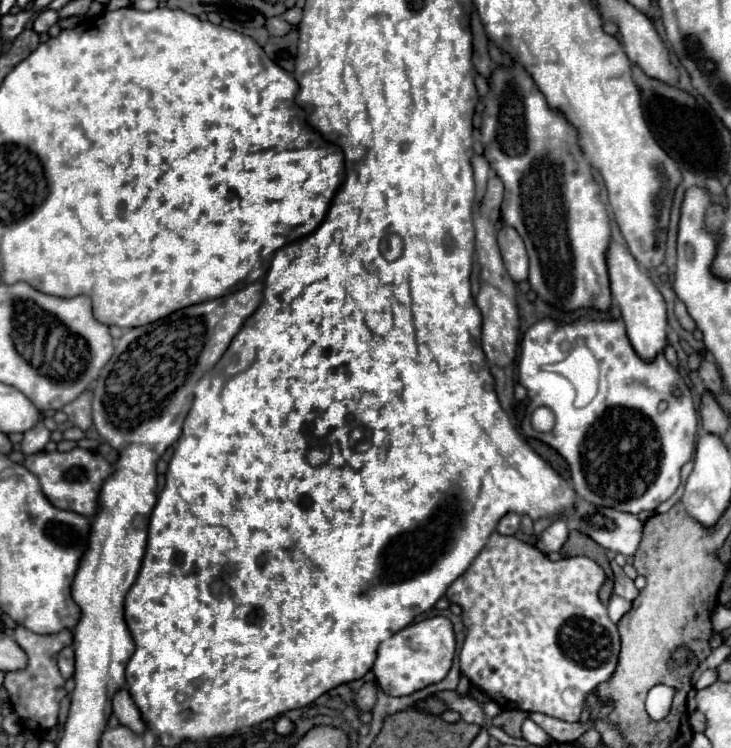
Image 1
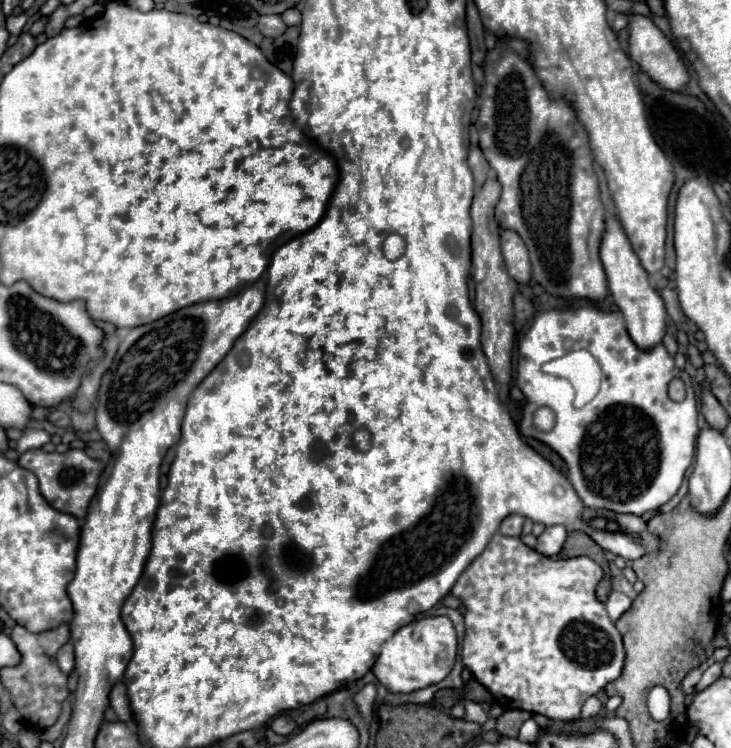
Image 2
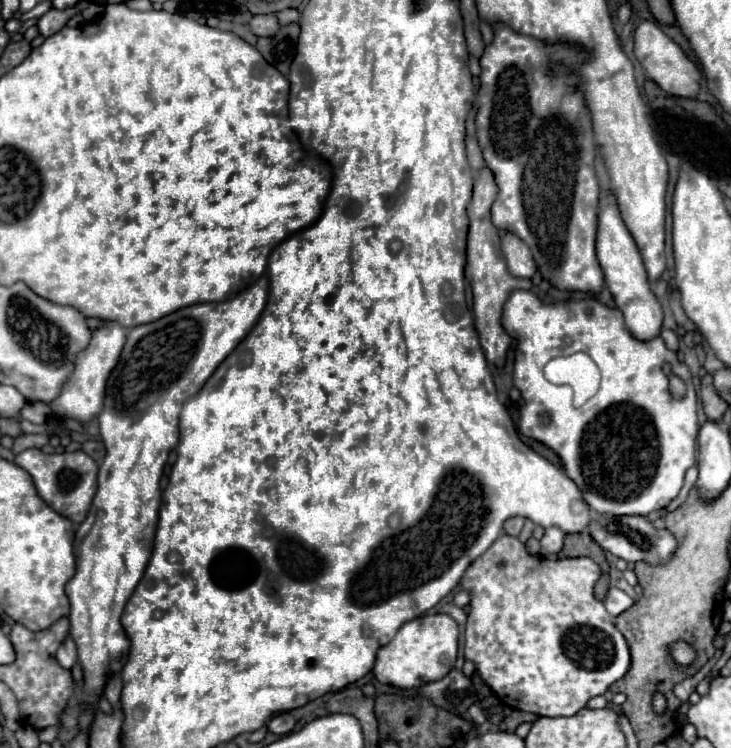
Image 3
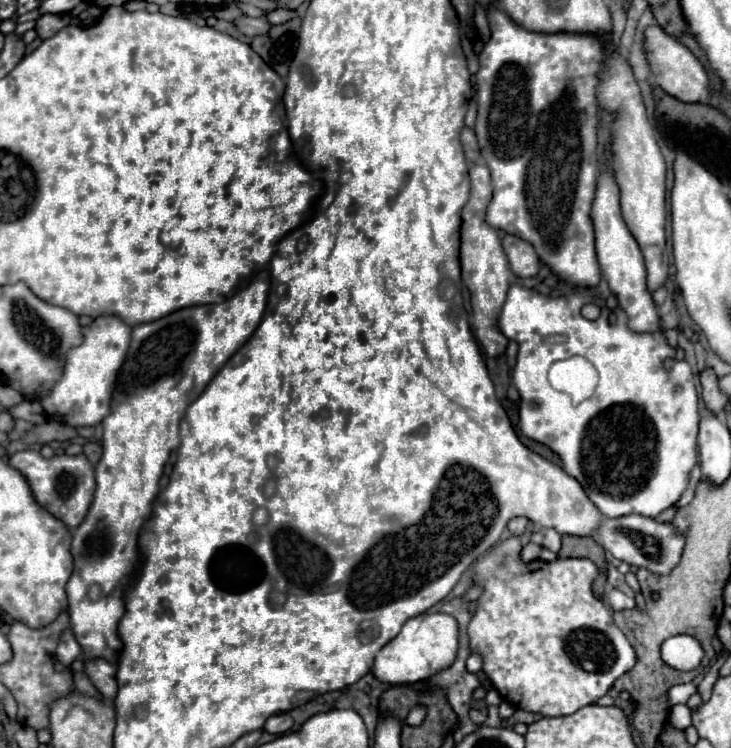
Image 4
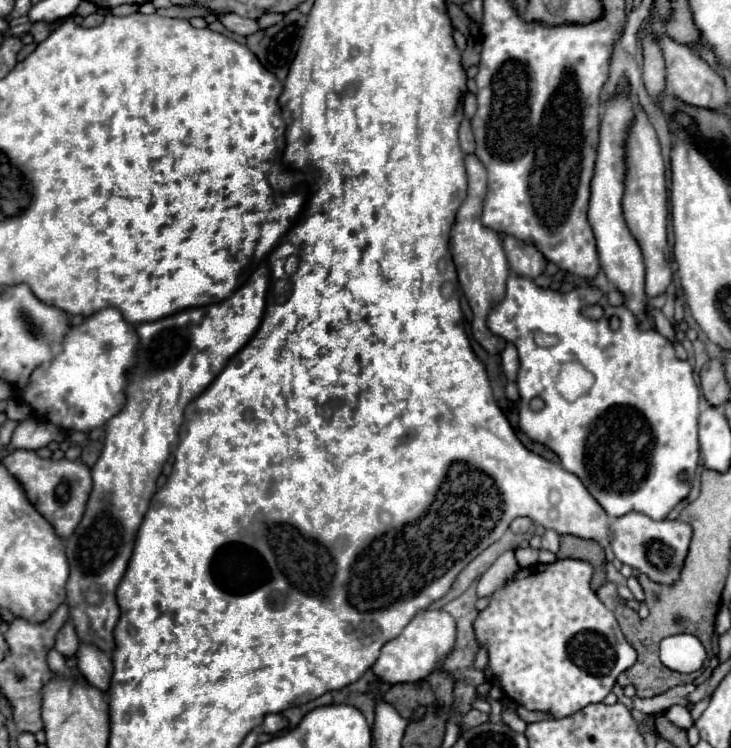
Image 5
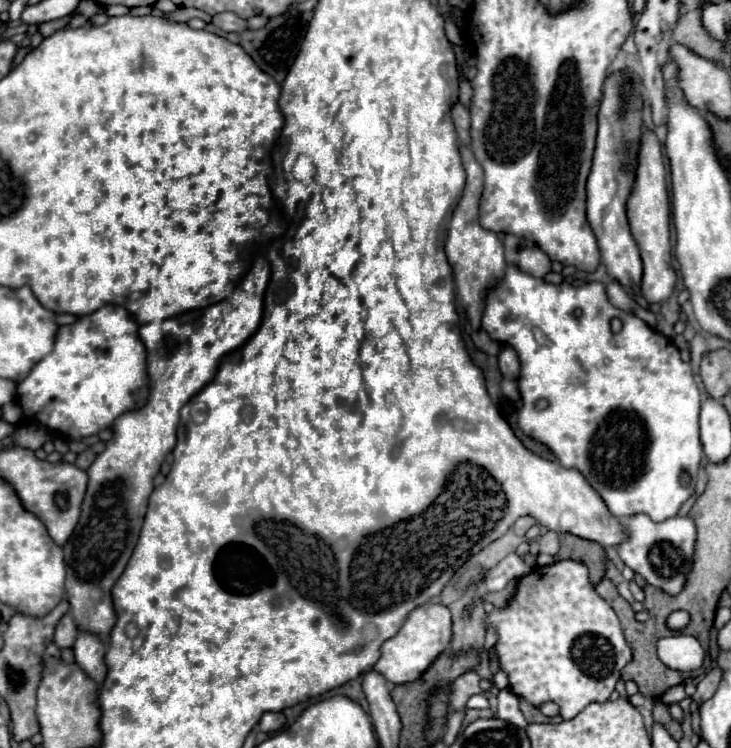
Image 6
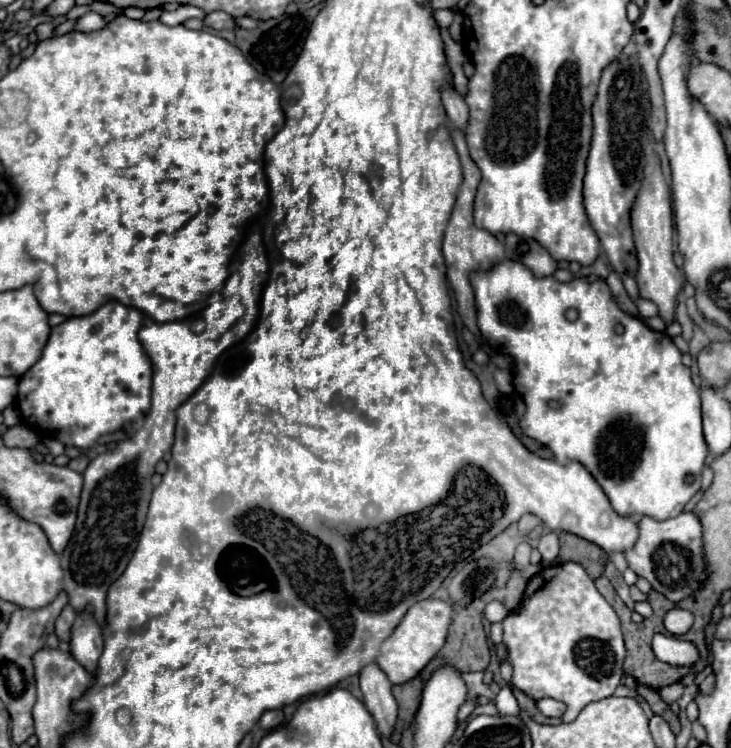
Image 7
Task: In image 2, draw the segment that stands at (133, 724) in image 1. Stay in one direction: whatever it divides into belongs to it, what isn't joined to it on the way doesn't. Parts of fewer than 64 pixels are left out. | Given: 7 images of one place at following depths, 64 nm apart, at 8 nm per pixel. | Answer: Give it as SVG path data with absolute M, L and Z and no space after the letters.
M124 682L114 684L114 688L110 692L110 706L114 708L114 712L118 714L120 720L124 720L124 722L130 722L132 720L132 712L130 712L130 706L128 706L126 684Z

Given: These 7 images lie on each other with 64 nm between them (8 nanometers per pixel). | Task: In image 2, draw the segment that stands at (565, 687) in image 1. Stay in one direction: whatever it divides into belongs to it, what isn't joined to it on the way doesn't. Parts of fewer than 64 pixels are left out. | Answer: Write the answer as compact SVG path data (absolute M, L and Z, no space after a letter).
M496 534L490 540L490 546L486 546L486 550L462 572L462 576L458 578L458 582L454 584L452 592L454 596L458 596L464 606L466 606L466 638L464 638L464 648L462 648L462 662L464 666L468 666L472 670L472 674L492 692L492 696L498 700L498 704L502 704L504 710L526 710L532 714L542 714L550 720L578 720L580 718L580 710L582 704L590 698L596 696L598 692L604 690L606 684L618 680L618 676L622 674L624 668L624 660L626 660L626 650L624 650L624 642L620 632L616 630L614 622L610 620L604 604L600 600L596 600L596 586L602 580L602 568L590 560L588 556L578 556L578 558L562 558L562 560L552 560L548 556L538 554L536 550L528 548L520 538L510 538L504 534Z

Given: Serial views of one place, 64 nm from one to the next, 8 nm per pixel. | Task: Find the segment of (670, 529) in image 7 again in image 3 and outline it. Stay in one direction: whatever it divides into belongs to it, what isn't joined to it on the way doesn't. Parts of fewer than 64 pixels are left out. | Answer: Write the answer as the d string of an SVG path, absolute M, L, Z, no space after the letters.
M592 514L592 522L588 526L590 536L606 550L612 552L616 558L626 562L646 562L646 564L666 564L670 556L674 556L674 548L678 548L678 540L666 528L654 528L654 524L644 516L606 516L606 514Z

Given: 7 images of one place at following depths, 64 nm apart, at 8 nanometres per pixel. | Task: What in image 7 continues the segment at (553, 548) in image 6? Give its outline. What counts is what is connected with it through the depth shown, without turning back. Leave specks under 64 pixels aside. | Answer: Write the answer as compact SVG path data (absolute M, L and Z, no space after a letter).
M548 532L548 534L540 536L538 550L542 554L542 560L546 562L546 568L554 566L554 560L558 556L558 536L554 532Z

